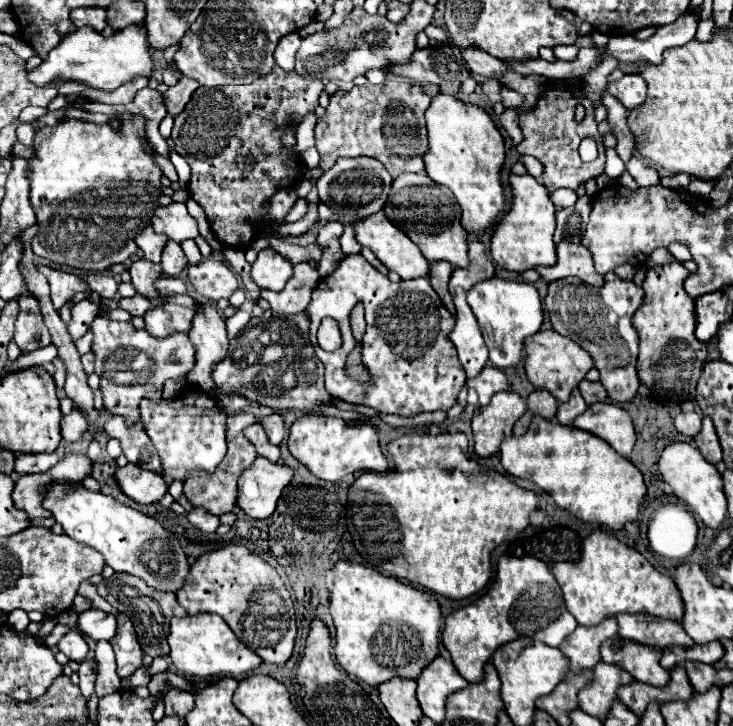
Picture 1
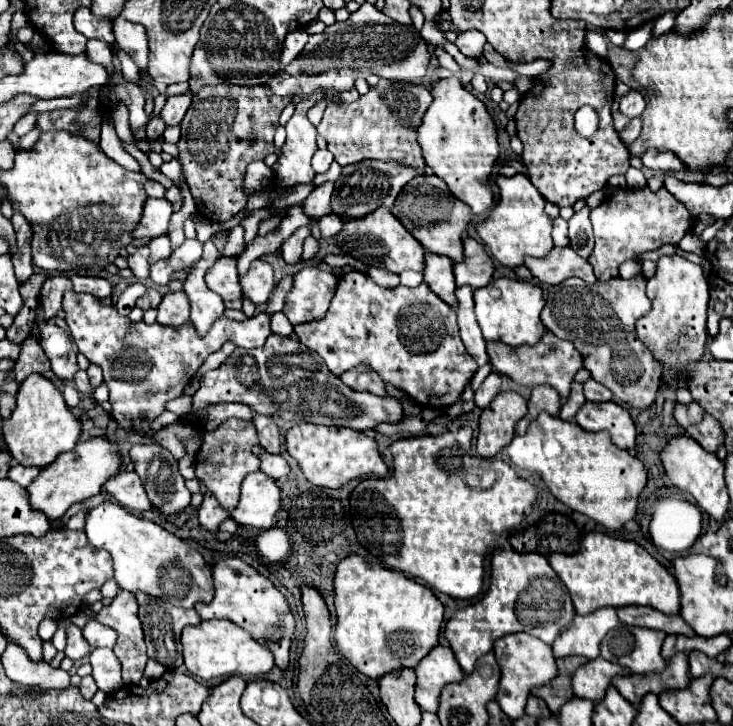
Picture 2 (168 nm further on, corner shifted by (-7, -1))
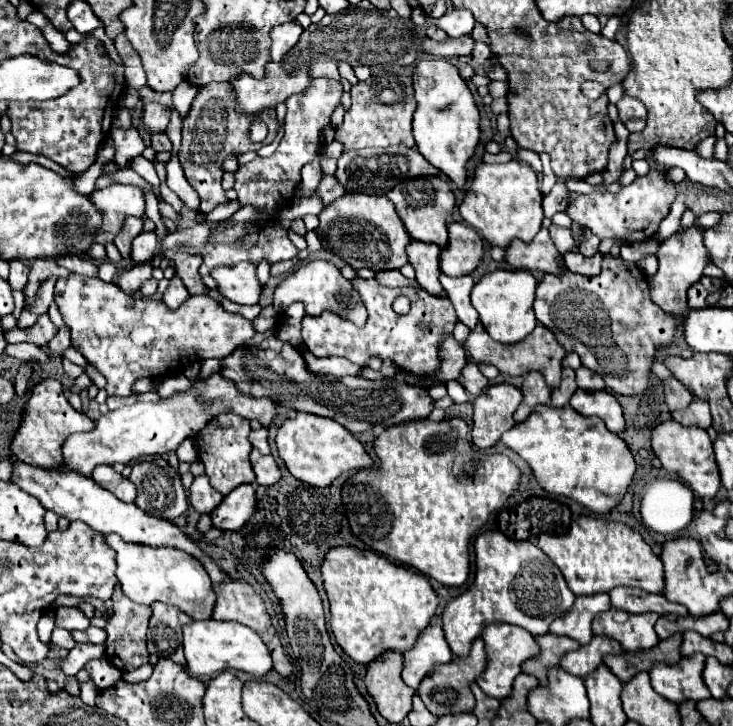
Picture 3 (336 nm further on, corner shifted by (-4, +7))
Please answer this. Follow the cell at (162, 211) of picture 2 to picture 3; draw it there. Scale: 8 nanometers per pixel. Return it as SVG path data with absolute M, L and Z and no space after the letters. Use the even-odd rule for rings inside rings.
M110 185L102 191L92 191L90 201L96 205L98 213L102 215L102 225L94 231L96 243L114 241L116 231L120 231L120 223L124 217L142 217L144 215L144 195L140 187L134 185Z

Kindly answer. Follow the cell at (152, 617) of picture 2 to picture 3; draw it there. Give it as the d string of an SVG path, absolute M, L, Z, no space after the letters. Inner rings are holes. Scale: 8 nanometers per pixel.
M164 603L152 605L152 619L148 627L148 651L158 657L168 657L180 667L186 667L186 657L182 653L182 625L190 623L188 615L168 607Z

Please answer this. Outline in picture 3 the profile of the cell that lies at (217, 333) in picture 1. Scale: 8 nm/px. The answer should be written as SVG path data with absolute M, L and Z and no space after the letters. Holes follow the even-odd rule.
M168 249L166 257L174 263L178 277L182 279L182 283L186 285L186 289L190 291L190 295L198 295L198 293L208 293L208 287L202 283L198 267L200 267L200 257L196 255L188 255L182 249Z

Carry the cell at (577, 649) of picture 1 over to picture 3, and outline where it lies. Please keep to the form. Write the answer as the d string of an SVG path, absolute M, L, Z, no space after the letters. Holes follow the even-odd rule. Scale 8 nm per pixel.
M600 593L600 595L584 595L584 597L576 597L574 605L570 611L566 611L564 615L558 615L552 623L550 623L550 633L554 635L568 635L572 639L576 639L580 645L590 643L592 639L592 619L610 609L610 597L608 593Z

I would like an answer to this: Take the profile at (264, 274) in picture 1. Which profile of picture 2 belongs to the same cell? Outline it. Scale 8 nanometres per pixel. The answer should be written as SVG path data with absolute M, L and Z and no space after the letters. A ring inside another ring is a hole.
M257 259L251 263L251 269L247 275L241 277L243 293L255 303L265 303L271 297L271 291L275 289L275 271L273 265L265 259Z

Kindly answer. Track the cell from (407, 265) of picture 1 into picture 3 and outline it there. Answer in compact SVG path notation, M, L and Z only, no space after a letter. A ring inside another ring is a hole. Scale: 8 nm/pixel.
M346 193L334 199L328 207L324 207L318 219L318 237L322 241L322 247L338 255L344 263L348 263L354 269L366 267L372 271L388 271L400 269L408 263L408 233L404 231L404 225L400 223L400 217L396 215L392 201L384 195Z

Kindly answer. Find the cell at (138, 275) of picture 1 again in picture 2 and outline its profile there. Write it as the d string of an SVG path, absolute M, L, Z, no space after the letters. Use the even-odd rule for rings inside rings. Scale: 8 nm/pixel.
M147 245L145 247L139 247L129 259L129 269L135 273L135 277L139 281L145 281L149 277L149 251L147 251Z

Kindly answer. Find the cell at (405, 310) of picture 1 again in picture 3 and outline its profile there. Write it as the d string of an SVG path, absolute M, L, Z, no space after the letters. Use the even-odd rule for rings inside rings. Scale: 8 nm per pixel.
M356 277L352 281L360 297L364 299L364 305L368 309L368 323L366 327L358 329L352 327L346 319L340 319L338 315L324 313L318 317L306 315L302 319L302 339L310 353L316 357L328 357L328 355L340 355L350 359L356 365L366 365L368 355L380 355L382 359L394 361L402 371L414 373L414 375L432 375L438 371L440 357L438 357L438 343L444 335L450 335L456 323L456 311L448 297L436 297L426 293L424 289L416 287L384 287L376 279L362 279ZM396 297L408 297L412 307L408 315L396 315L392 311L392 301Z

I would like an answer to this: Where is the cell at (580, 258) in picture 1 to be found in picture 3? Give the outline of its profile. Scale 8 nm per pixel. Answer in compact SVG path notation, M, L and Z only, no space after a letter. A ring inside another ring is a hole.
M542 227L530 243L512 239L506 247L506 263L516 269L540 271L540 273L560 273L564 267L562 259L556 257L556 247L548 237L548 229Z

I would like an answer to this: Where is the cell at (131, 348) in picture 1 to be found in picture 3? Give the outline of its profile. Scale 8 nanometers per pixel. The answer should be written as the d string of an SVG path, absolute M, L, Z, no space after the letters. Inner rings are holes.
M70 275L68 279L56 281L54 301L60 307L60 315L64 323L72 331L72 347L78 349L90 365L94 365L108 381L106 391L108 395L130 395L130 387L140 377L150 379L164 379L168 373L180 373L194 361L204 361L208 357L228 357L238 345L254 337L252 321L244 319L242 315L224 311L218 301L210 299L208 295L192 295L184 305L178 309L166 307L164 301L154 299L136 299L130 295L120 293L120 287L114 283L104 283L98 277L84 277L84 275Z

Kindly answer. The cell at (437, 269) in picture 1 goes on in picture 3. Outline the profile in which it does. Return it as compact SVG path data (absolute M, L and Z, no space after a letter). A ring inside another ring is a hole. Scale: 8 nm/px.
M410 241L410 245L406 247L408 253L408 263L414 267L416 271L416 281L420 283L420 287L424 287L428 293L432 295L440 295L442 287L440 287L440 247L436 247L434 243L422 243L422 241Z

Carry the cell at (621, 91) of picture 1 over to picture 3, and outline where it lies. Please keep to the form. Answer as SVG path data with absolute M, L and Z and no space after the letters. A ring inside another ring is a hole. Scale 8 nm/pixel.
M624 95L618 103L616 103L618 111L620 111L620 119L628 121L628 119L646 119L646 107L644 103L640 103L634 97Z

